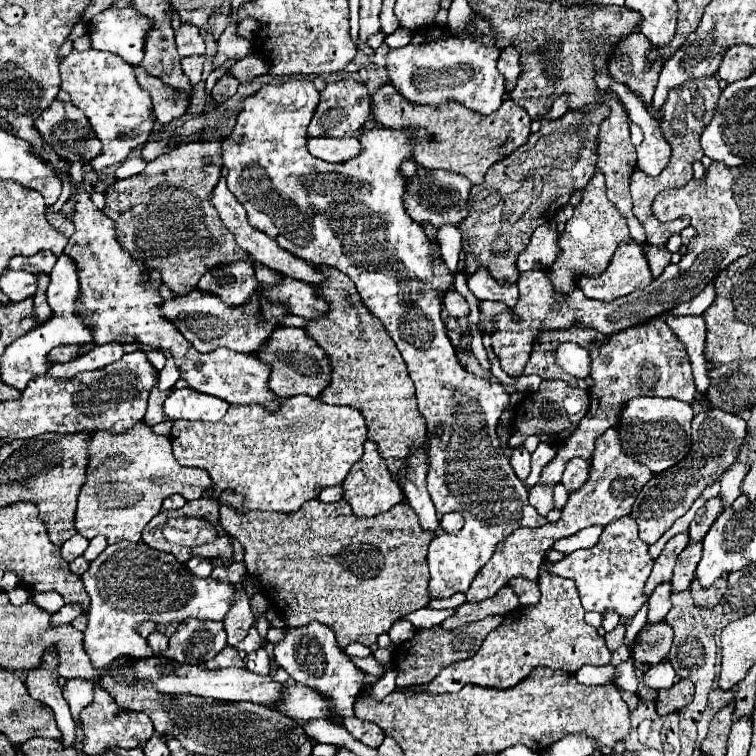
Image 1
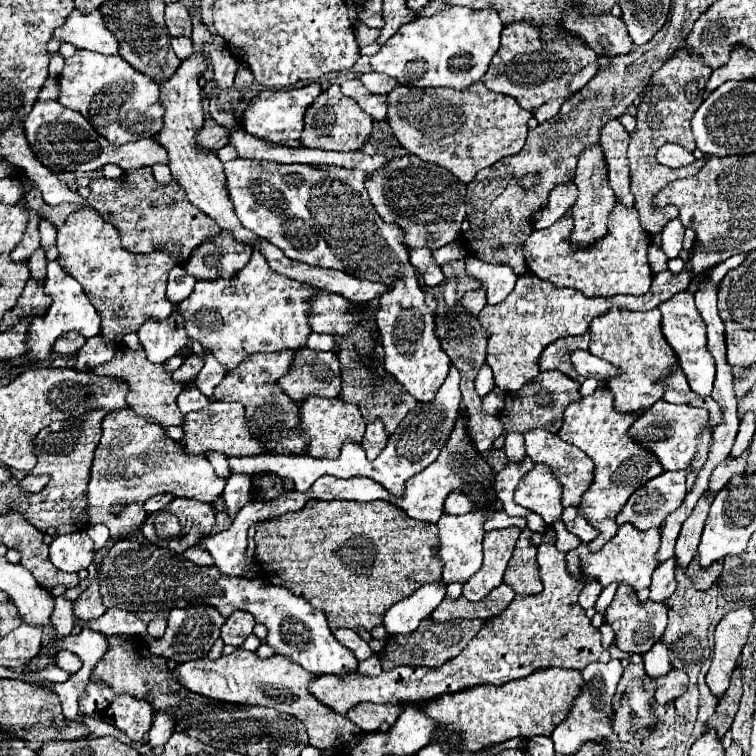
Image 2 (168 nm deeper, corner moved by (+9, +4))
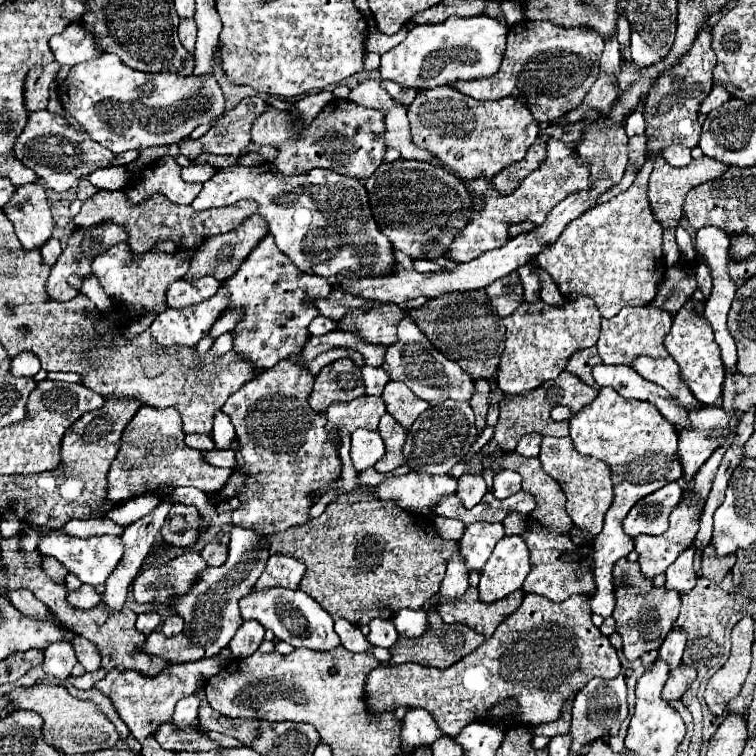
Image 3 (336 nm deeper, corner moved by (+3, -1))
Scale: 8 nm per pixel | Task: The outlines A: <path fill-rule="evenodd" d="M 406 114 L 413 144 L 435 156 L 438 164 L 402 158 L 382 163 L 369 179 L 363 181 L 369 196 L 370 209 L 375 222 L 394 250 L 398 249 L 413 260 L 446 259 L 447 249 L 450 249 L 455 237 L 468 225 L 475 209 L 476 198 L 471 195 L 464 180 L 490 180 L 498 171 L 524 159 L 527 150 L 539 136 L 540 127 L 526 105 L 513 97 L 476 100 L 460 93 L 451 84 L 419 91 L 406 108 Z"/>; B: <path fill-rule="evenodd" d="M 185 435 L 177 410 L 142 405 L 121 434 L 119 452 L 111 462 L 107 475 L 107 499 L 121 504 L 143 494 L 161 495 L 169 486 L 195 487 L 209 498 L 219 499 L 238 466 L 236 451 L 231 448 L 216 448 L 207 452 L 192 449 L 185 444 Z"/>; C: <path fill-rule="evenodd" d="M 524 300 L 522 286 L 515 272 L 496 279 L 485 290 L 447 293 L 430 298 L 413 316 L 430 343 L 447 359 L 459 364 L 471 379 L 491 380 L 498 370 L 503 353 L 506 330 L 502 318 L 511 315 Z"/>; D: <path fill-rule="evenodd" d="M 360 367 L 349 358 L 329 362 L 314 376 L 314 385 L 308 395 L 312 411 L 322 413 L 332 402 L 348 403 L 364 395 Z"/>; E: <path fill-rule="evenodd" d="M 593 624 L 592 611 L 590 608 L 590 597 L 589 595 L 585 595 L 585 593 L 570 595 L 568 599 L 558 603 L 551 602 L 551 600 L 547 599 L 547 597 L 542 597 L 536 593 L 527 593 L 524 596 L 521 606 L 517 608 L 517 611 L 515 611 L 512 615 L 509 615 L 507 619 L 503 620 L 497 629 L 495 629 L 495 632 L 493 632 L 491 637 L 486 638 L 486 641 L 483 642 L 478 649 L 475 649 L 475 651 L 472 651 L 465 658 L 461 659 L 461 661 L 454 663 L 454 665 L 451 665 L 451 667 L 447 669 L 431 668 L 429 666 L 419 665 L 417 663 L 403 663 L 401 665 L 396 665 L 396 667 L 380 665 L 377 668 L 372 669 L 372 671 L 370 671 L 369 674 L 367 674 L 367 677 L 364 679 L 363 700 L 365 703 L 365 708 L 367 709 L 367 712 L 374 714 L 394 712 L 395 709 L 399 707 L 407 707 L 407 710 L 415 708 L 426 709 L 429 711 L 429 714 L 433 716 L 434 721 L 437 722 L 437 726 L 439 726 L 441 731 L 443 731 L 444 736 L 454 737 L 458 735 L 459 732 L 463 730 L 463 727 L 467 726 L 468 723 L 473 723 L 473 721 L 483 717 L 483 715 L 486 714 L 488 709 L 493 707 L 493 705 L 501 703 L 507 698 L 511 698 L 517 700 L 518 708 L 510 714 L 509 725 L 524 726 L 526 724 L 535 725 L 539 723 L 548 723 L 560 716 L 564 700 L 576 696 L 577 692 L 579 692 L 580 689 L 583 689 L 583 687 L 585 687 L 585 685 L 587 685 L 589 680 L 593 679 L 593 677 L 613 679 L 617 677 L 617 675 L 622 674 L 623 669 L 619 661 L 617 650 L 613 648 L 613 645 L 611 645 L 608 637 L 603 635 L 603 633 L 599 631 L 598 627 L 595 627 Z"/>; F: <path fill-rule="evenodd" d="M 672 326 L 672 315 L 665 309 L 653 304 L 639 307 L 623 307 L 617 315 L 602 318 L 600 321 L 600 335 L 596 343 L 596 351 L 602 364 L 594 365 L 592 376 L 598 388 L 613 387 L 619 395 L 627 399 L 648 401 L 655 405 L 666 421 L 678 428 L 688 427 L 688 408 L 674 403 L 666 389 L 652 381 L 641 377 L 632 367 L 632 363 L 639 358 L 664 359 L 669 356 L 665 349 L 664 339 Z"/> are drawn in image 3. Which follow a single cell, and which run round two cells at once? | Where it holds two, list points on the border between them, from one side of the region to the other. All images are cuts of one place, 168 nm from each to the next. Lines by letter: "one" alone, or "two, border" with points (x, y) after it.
A: two, border (438, 164), (444, 165), (463, 180)
B: two, border (204, 452), (203, 457), (211, 464), (224, 466), (232, 470)
C: two, border (485, 290), (484, 292), (490, 307), (501, 318)
D: one
E: one
F: two, border (602, 364), (627, 364), (631, 366)

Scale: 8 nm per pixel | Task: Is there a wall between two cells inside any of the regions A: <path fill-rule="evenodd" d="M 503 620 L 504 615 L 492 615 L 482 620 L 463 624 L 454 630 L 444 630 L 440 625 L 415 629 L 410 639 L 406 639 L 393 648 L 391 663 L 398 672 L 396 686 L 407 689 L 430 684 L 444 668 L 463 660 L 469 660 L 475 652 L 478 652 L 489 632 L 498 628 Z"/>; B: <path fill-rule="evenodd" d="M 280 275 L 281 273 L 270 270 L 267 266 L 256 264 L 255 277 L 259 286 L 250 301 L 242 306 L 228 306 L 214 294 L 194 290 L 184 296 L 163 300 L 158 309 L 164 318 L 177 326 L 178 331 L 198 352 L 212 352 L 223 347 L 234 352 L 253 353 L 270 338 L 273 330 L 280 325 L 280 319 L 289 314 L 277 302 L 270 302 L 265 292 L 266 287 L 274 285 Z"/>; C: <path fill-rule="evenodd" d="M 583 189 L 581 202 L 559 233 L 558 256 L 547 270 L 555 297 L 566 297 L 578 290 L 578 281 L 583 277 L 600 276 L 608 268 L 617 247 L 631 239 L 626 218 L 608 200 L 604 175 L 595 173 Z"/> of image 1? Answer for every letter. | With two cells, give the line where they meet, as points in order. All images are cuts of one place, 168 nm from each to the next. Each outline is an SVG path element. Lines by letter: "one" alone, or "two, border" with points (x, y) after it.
A: one
B: one
C: one

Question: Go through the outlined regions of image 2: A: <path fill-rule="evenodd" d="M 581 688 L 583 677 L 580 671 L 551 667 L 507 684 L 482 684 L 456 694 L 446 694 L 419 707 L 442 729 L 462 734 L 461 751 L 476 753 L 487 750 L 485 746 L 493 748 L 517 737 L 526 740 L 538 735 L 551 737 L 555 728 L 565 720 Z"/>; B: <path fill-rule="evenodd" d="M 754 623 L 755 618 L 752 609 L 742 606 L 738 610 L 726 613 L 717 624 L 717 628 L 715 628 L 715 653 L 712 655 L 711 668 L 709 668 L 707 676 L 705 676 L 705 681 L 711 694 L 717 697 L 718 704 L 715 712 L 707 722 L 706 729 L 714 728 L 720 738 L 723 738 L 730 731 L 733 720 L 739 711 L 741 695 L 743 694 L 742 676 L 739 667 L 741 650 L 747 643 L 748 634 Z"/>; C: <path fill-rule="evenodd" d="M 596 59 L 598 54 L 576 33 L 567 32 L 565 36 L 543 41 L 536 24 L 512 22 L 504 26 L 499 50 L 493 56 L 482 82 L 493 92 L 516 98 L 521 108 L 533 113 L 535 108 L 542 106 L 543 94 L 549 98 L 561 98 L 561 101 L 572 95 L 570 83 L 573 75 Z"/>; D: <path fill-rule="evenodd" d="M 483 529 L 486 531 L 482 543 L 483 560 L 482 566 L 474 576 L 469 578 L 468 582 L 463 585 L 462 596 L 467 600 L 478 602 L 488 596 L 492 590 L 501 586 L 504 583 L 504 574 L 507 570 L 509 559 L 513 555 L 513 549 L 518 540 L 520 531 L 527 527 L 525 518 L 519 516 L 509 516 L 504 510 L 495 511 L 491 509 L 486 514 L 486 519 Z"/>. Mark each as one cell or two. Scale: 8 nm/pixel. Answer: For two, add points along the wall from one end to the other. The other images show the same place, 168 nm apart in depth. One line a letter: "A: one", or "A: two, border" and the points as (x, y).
A: one
B: two, border (738, 665), (732, 672), (726, 690), (718, 699)
C: one
D: two, border (520, 530), (516, 526), (509, 526), (491, 529), (486, 533)

